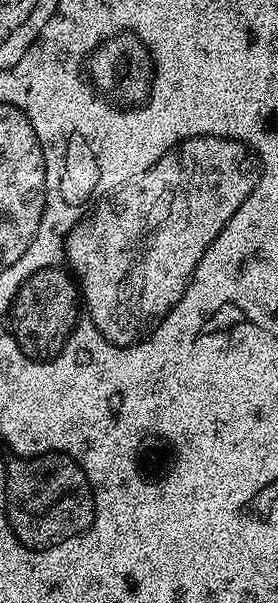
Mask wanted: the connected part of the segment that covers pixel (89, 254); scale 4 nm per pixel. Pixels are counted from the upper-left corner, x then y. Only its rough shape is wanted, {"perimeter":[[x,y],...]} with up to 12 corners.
{"perimeter":[[188,138],[65,237],[81,314],[138,350],[261,179]]}

